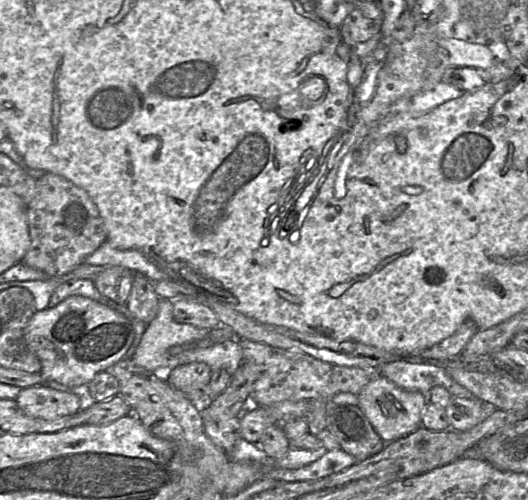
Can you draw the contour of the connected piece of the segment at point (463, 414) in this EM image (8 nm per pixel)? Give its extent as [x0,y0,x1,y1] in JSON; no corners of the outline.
[445,395,496,431]

